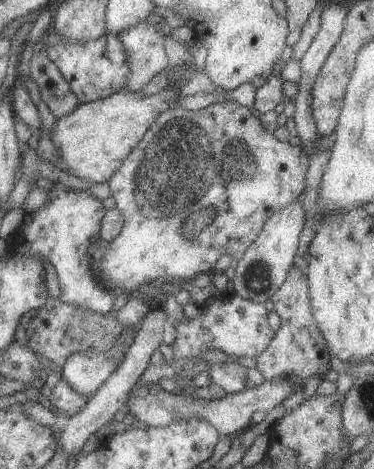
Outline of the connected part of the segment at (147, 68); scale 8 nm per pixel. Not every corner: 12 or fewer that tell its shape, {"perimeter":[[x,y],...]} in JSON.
{"perimeter":[[137,22],[119,34],[140,91],[168,66],[166,27]]}

